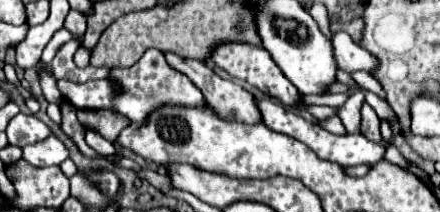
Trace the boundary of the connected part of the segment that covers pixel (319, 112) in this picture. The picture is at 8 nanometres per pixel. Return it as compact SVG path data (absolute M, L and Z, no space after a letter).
M309 105L305 111L309 115L313 115L315 119L325 119L325 117L331 117L331 115L337 113L335 107L325 107L325 105Z

